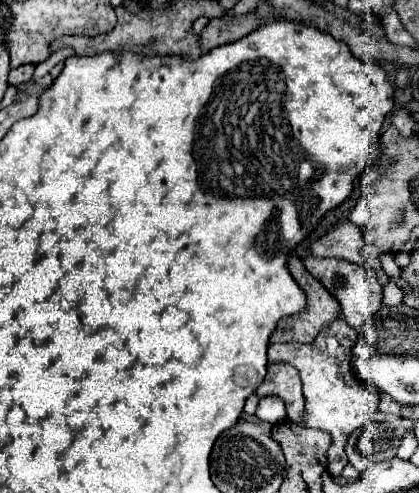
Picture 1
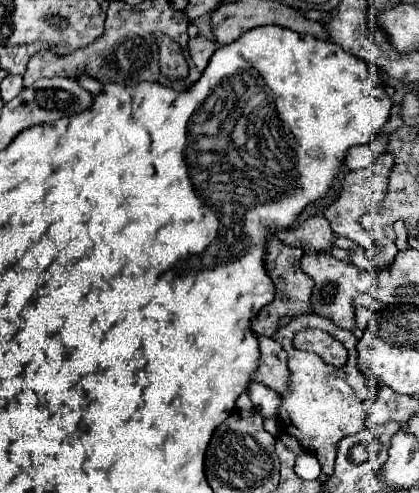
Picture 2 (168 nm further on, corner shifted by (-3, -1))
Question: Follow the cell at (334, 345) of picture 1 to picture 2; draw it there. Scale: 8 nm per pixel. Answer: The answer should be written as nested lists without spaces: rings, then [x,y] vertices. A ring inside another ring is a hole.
[[[307,313],[303,317],[295,317],[289,325],[277,329],[273,339],[279,341],[279,345],[285,349],[287,367],[289,367],[287,393],[279,395],[281,397],[279,415],[281,415],[285,433],[297,437],[301,447],[305,447],[319,459],[321,471],[325,475],[331,475],[333,465],[335,465],[335,455],[337,455],[337,449],[335,449],[337,443],[343,437],[365,429],[365,417],[373,403],[373,381],[371,381],[371,377],[363,377],[363,373],[359,373],[359,367],[357,367],[357,337],[351,331],[339,329],[325,317]],[[309,327],[319,327],[319,329],[327,331],[349,351],[349,361],[343,369],[323,363],[317,353],[299,351],[291,345],[293,335],[297,331],[309,329]]]

